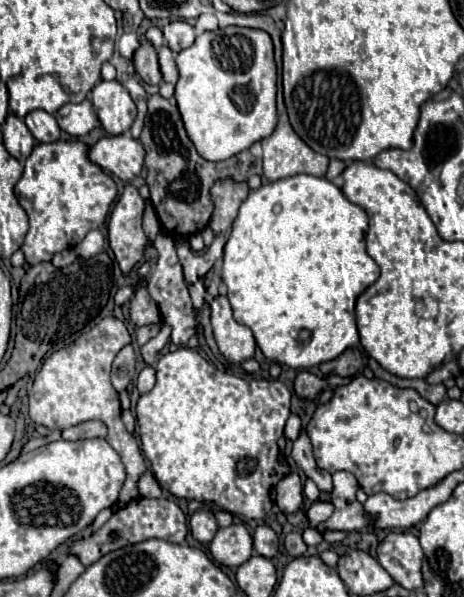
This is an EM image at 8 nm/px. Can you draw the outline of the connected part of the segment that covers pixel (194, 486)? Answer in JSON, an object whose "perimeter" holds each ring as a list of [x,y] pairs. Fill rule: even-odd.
{"perimeter":[[[177,348],[163,354],[157,360],[155,370],[157,382],[147,394],[139,396],[135,414],[141,450],[149,460],[159,486],[175,498],[197,500],[231,514],[261,520],[275,504],[277,482],[291,474],[291,468],[287,460],[281,458],[281,448],[277,446],[291,414],[289,388],[279,380],[242,378],[221,372],[191,348]]]}

